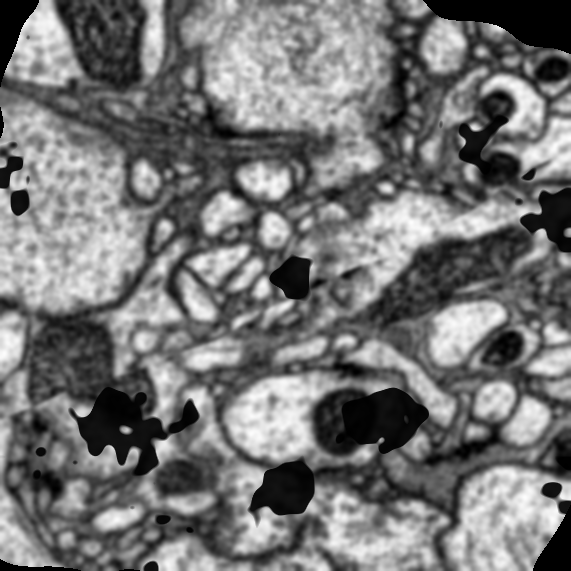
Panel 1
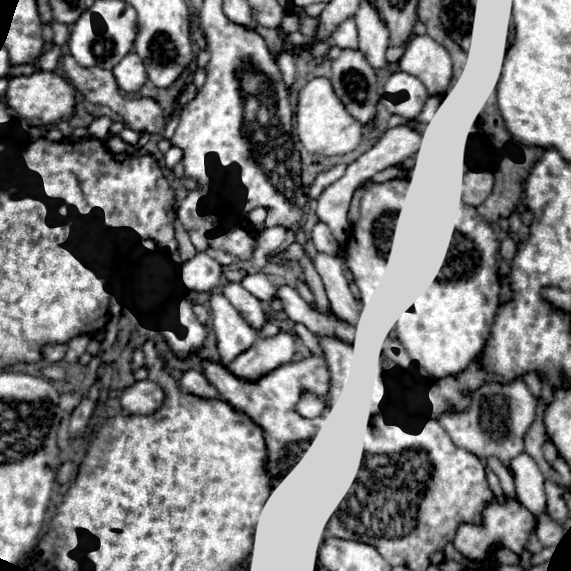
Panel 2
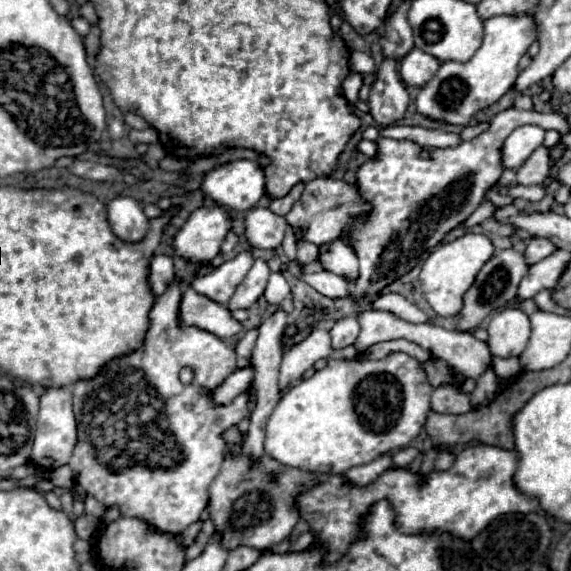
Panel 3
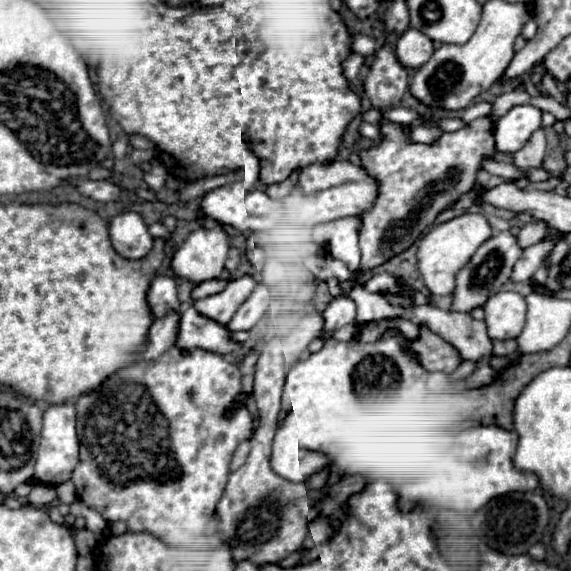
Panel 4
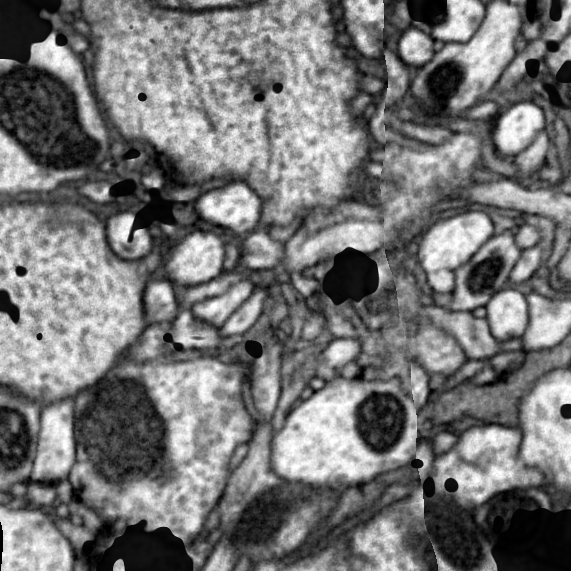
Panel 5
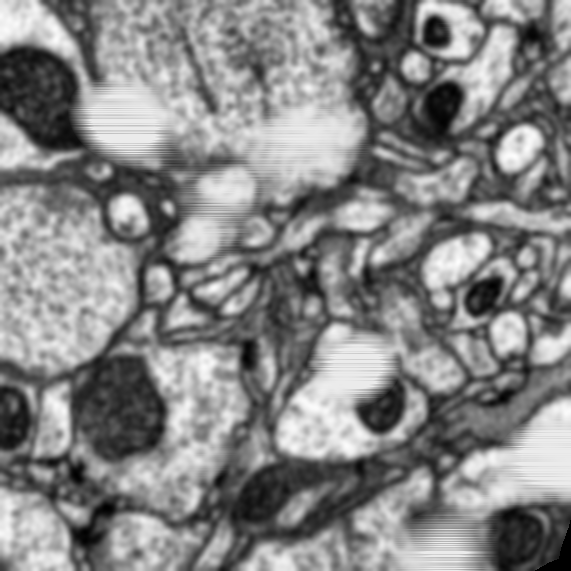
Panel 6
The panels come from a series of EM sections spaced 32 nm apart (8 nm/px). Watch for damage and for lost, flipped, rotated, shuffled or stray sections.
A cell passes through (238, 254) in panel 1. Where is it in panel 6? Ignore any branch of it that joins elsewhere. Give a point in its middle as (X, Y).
(210, 295)

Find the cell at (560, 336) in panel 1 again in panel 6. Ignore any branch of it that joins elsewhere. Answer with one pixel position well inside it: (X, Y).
(526, 258)

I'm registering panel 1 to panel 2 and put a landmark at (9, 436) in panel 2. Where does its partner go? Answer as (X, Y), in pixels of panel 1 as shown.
(102, 42)

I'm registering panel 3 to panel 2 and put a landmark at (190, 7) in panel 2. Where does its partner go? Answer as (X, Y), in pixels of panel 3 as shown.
(504, 99)

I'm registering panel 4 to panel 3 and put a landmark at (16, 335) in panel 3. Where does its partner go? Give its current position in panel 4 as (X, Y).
(19, 354)

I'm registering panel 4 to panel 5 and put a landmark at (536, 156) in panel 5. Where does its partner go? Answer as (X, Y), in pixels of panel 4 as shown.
(534, 157)

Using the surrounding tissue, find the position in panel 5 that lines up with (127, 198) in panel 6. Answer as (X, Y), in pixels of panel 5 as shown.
(128, 218)

